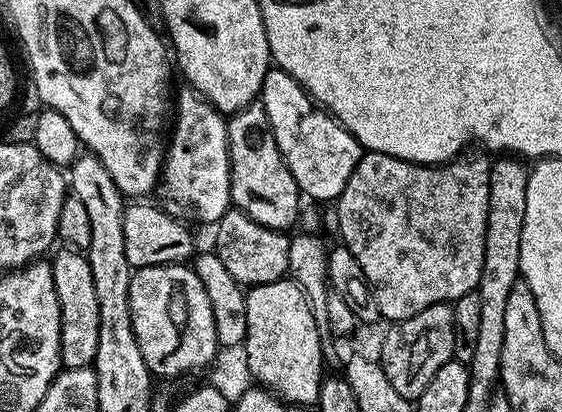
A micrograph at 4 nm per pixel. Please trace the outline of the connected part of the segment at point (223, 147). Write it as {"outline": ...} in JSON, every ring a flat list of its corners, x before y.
{"outline":[[184,88,178,94,174,98,174,121,162,167,162,206,173,216,189,210,198,221,215,224,232,206,228,123,225,115,215,110,197,90]]}

